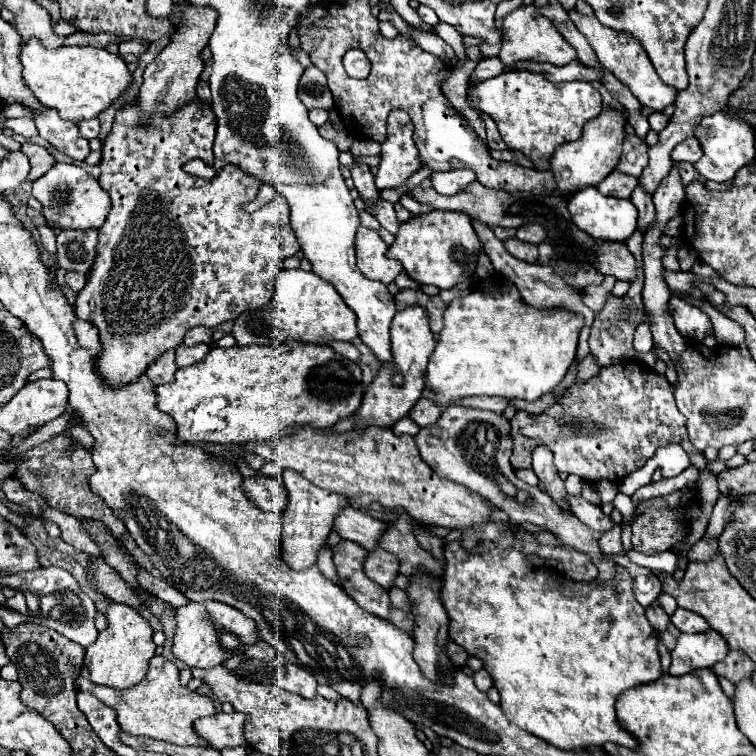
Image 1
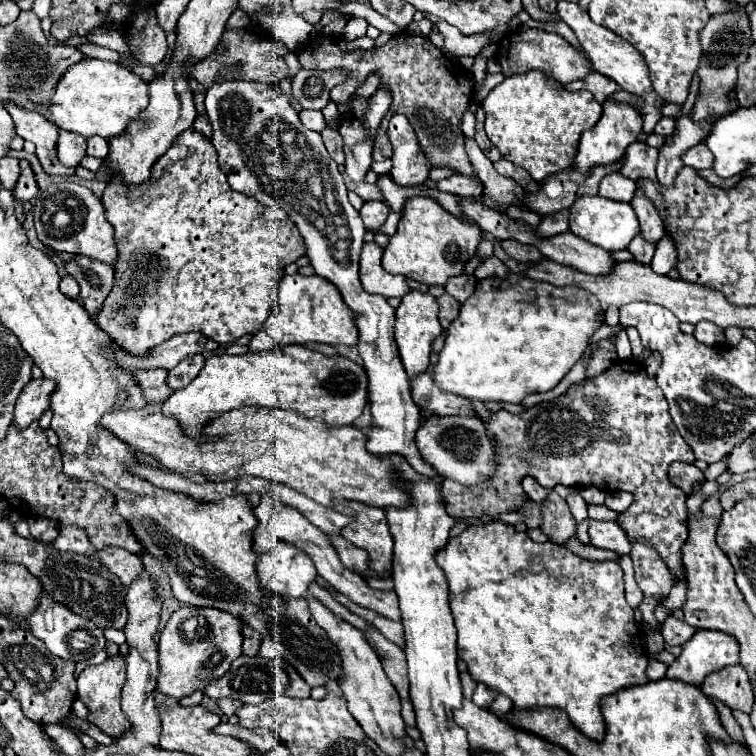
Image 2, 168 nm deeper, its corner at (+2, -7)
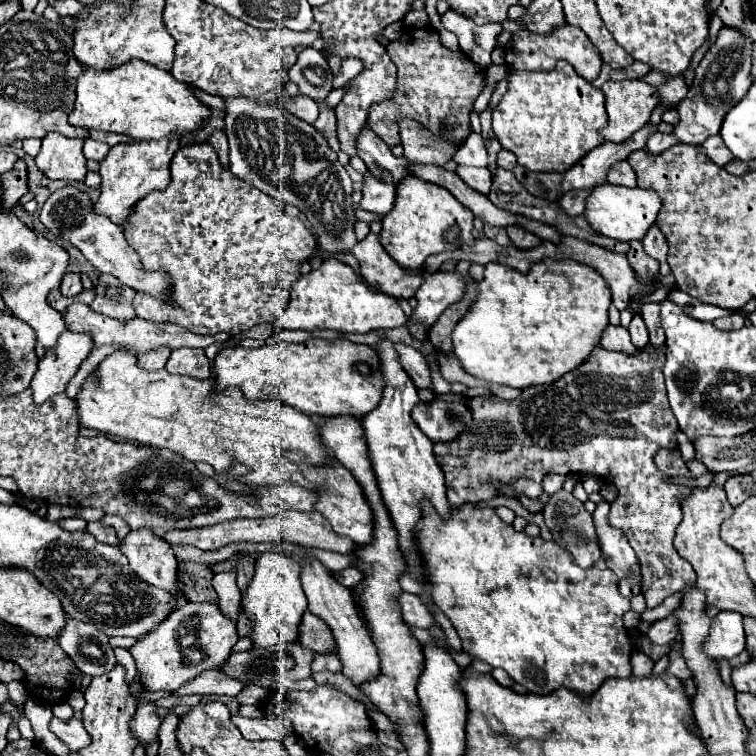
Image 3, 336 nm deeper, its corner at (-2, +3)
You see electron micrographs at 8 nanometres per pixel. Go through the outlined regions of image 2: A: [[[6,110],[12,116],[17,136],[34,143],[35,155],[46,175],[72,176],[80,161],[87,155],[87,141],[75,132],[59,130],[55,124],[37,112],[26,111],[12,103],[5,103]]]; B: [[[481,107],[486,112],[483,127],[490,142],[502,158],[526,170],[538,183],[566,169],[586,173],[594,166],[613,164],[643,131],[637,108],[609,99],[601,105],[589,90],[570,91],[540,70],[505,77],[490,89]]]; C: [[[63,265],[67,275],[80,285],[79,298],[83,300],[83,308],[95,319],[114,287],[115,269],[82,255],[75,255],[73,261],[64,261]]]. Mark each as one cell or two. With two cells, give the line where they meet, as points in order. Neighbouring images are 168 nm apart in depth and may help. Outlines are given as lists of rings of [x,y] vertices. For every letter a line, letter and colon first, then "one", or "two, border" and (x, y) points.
A: two, border (59, 130), (56, 143), (57, 159), (65, 165), (74, 167)
B: two, border (603, 105), (602, 113), (597, 122), (580, 136), (574, 163), (571, 168)
C: one

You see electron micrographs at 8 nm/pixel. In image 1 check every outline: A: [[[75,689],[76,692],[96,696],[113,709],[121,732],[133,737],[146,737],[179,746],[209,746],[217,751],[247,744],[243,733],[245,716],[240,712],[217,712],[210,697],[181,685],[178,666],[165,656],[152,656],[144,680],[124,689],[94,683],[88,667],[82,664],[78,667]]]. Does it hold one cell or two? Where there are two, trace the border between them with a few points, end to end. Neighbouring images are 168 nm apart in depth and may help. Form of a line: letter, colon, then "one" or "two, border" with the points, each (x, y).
A: two, border (217, 712), (201, 716), (192, 725), (194, 732), (207, 745)

